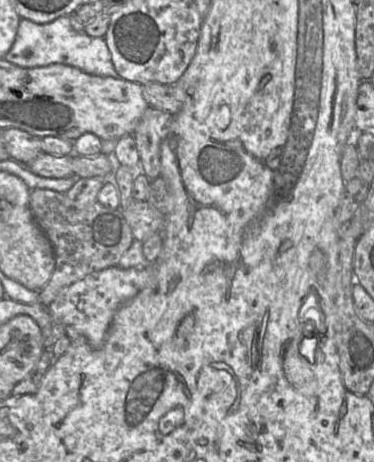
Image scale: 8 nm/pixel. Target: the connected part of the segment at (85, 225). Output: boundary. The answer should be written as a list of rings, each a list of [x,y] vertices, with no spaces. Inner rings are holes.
[[[40,188],[30,191],[30,207],[37,224],[51,242],[55,255],[51,278],[39,292],[40,303],[46,307],[64,288],[86,275],[118,265],[134,241],[121,208],[111,209],[98,201],[76,208],[65,193]]]

